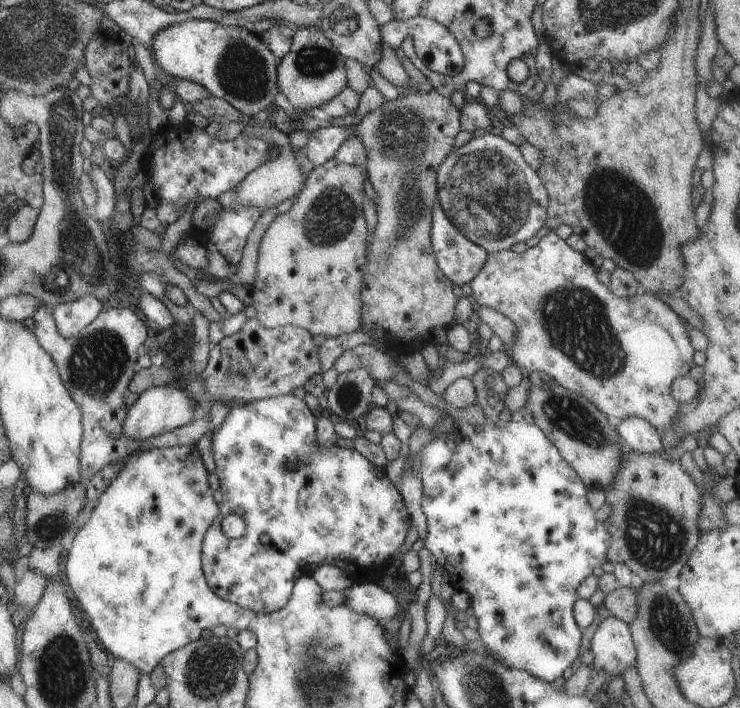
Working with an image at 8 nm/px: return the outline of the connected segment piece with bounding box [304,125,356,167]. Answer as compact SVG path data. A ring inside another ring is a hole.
M331 125L311 132L304 153L313 166L328 162L335 156L340 145L350 137L356 137L348 127Z

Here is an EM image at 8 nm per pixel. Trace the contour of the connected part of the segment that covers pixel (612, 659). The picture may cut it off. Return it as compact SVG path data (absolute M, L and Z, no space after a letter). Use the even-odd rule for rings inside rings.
M612 616L598 625L591 639L591 649L594 652L592 666L599 674L606 670L610 676L621 674L627 666L634 665L637 657L630 624Z

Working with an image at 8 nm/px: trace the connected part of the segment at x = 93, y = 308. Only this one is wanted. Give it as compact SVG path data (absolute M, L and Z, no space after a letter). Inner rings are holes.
M92 295L57 304L53 307L53 317L57 329L65 336L78 334L102 312L102 300Z

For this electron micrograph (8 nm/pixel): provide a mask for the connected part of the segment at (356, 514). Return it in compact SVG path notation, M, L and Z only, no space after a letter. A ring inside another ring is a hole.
M294 393L287 395L278 395L265 399L254 399L246 403L237 402L236 406L230 411L225 421L214 430L212 439L213 456L216 464L215 473L220 480L220 490L223 494L223 500L219 504L220 512L210 528L205 532L201 550L201 563L203 571L210 585L212 592L224 600L236 603L244 608L256 611L258 613L272 613L281 609L291 597L292 589L297 575L302 568L309 564L334 565L344 569L353 580L357 582L372 581L377 576L383 576L385 568L389 563L389 558L396 554L400 545L404 542L407 530L412 525L410 511L399 493L397 486L391 484L387 473L381 468L373 465L364 456L360 455L356 449L343 449L334 445L333 447L323 449L316 442L316 418L306 405L304 399L295 396ZM235 513L240 515L246 523L246 530L238 542L224 534L221 522L225 516ZM268 534L271 542L274 544L273 550L268 550L265 544L260 541L260 536Z

